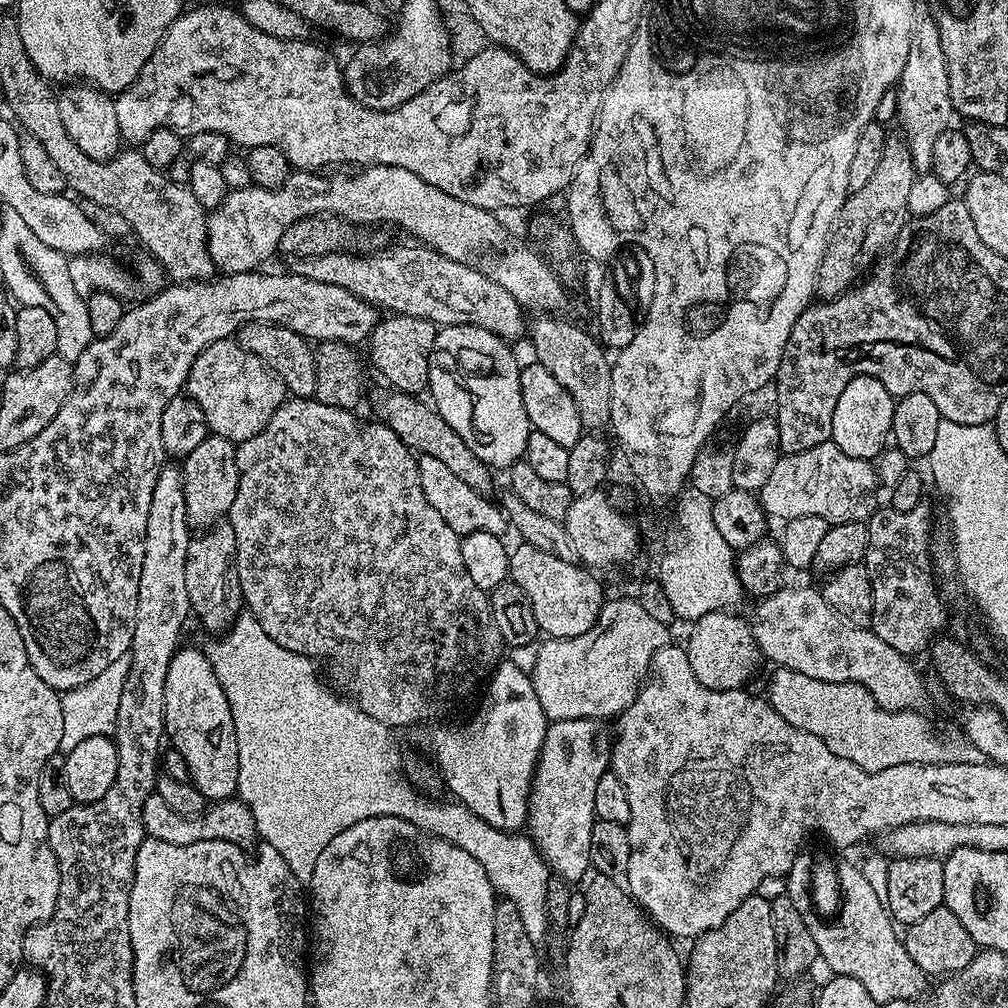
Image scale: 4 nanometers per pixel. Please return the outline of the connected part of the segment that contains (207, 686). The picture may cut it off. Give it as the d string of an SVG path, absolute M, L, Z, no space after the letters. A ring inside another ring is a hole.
M181 647L176 657L170 662L164 687L166 702L164 703L164 731L167 743L182 758L186 758L188 780L204 795L205 801L230 800L237 795L238 786L238 738L234 730L234 714L230 714L230 702L226 702L226 694L218 682L208 661L207 651L196 648Z

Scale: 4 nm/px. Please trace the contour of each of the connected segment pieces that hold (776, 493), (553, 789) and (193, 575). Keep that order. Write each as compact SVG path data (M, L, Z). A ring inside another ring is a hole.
M829 442L798 454L781 455L766 486L760 488L758 499L773 521L806 518L806 514L811 514L828 521L829 525L845 524L867 521L877 511L876 488L877 469L873 461L850 458L850 454L842 454L837 444Z
M553 720L536 759L536 772L528 795L526 832L547 862L551 875L569 882L583 881L592 868L590 830L597 821L594 793L602 774L610 770L613 739L609 725L602 720Z
M226 522L213 525L211 528L195 535L187 546L185 583L186 594L189 595L192 611L203 628L216 632L212 634L222 634L231 628L244 608L243 596L241 594L240 579L237 574L237 538L234 537L234 530Z

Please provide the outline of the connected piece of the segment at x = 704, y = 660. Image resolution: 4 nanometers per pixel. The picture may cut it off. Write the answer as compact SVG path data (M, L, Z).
M721 610L703 615L693 621L688 642L684 644L690 668L698 682L707 689L738 689L747 685L747 681L757 672L762 657L758 644L754 641L752 628L742 617L734 612Z

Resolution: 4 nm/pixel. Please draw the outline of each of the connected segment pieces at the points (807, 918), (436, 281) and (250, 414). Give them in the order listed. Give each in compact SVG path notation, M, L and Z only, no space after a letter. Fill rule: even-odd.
M807 854L794 858L786 883L786 895L790 902L794 902L798 914L802 914L806 930L814 934L814 942L820 951L819 959L828 963L829 973L854 978L878 1006L898 998L914 1000L925 995L924 971L914 964L910 954L906 954L906 946L897 925L888 915L882 897L874 894L870 882L866 882L866 874L859 863L851 864L844 860L840 864L840 888L844 891L844 905L840 908L840 917L833 924L827 924L812 905L812 860Z
M415 246L416 248L388 248L385 252L376 252L373 256L351 256L348 250L339 252L327 252L321 256L310 258L296 258L291 261L291 271L297 276L305 276L314 282L326 282L330 286L342 286L342 290L350 290L358 298L362 298L367 304L377 309L387 310L392 314L413 316L414 318L426 318L437 326L449 324L469 324L485 328L501 336L503 340L516 342L520 335L525 335L526 320L524 324L525 309L510 294L510 290L502 290L498 282L490 282L486 274L482 274L473 268L467 268L462 262L454 262L442 254L438 254L433 248Z
M232 338L214 342L197 354L188 375L186 392L202 406L209 433L231 440L235 445L262 431L286 399L283 382Z

